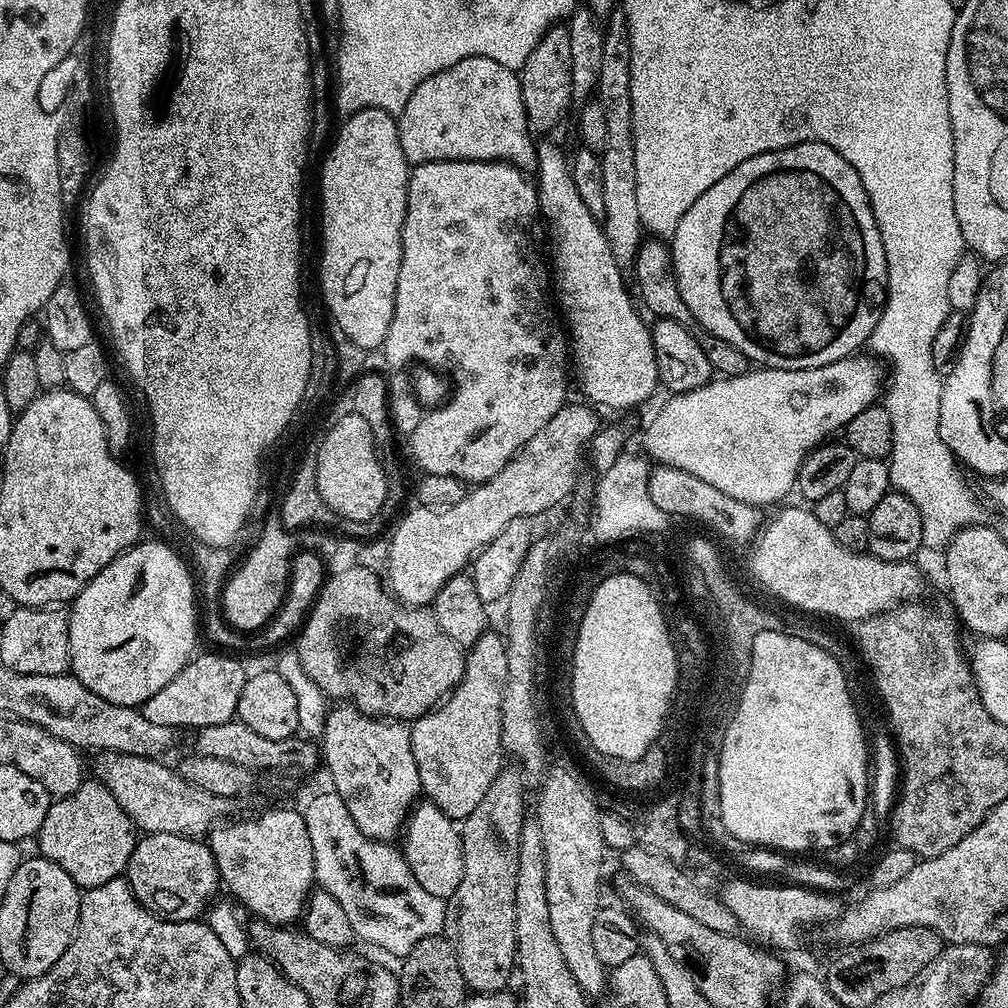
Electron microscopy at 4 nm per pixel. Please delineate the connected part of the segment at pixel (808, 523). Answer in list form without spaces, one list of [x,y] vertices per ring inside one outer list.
[[[811,507],[784,508],[772,521],[763,525],[762,531],[751,545],[752,557],[748,568],[752,576],[772,596],[785,600],[792,608],[801,608],[804,612],[817,612],[820,616],[833,616],[836,620],[859,622],[899,608],[909,602],[921,599],[924,592],[924,576],[912,560],[883,560],[863,552],[851,552],[836,540],[833,529],[822,526],[814,518]]]

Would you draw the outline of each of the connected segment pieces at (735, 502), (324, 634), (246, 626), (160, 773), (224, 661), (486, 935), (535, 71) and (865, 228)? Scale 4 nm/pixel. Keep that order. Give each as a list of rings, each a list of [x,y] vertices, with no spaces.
[[[669,464],[653,467],[648,474],[648,485],[650,486],[650,499],[656,500],[656,504],[660,504],[663,509],[666,508],[666,514],[670,518],[685,516],[688,520],[697,520],[698,523],[705,524],[708,528],[713,528],[718,535],[725,536],[728,540],[737,540],[740,544],[746,543],[745,545],[761,531],[761,509],[757,505],[747,504],[738,498],[730,498],[730,494],[722,494],[722,490],[710,486],[710,482],[702,482],[702,478],[694,478],[694,474],[690,474],[686,470],[678,470]]]
[[[368,566],[363,571],[344,572],[344,575],[337,576],[336,579],[325,579],[315,602],[312,603],[311,612],[308,613],[302,627],[299,629],[299,636],[300,641],[294,644],[294,650],[298,654],[302,670],[310,678],[314,678],[314,686],[318,686],[318,690],[322,690],[329,701],[347,702],[353,708],[357,708],[359,712],[365,712],[368,716],[401,722],[414,721],[420,716],[425,716],[431,708],[435,708],[437,704],[441,703],[451,693],[452,689],[460,683],[461,678],[464,677],[464,669],[466,667],[465,649],[451,640],[431,607],[410,608],[401,604],[382,583],[381,577],[379,580],[373,573],[373,569]]]
[[[272,514],[240,568],[226,580],[220,597],[221,614],[237,633],[261,631],[278,613],[287,595],[291,560],[296,553],[293,536],[293,531],[285,527],[279,515]]]
[[[101,750],[95,756],[95,779],[105,784],[114,798],[118,798],[118,804],[122,810],[126,810],[141,833],[157,832],[200,838],[211,833],[214,825],[223,821],[227,817],[224,815],[232,808],[233,801],[229,797],[215,796],[186,782],[175,767],[167,768],[160,764],[164,762],[159,759]]]
[[[211,651],[193,655],[177,676],[170,678],[170,682],[166,682],[166,686],[162,686],[154,698],[142,705],[143,714],[149,722],[177,730],[199,730],[218,726],[236,716],[238,698],[242,698],[242,686],[248,680],[249,673],[244,672],[243,666],[230,656],[232,654]]]
[[[514,766],[503,767],[490,784],[482,801],[478,802],[461,825],[463,842],[462,880],[457,890],[447,897],[444,908],[443,935],[454,946],[465,985],[474,992],[496,992],[507,987],[510,972],[516,959],[516,915],[514,892],[517,890],[518,850],[521,846],[521,830],[526,819],[523,773]]]
[[[567,27],[549,28],[538,42],[538,46],[534,46],[534,50],[530,50],[530,58],[526,58],[518,75],[522,86],[522,102],[526,106],[529,125],[537,133],[548,134],[555,124],[563,122],[568,107],[573,107],[574,104],[572,83],[570,82],[570,34]]]
[[[802,142],[782,150],[774,150],[766,154],[758,154],[754,158],[746,158],[742,166],[734,166],[726,178],[718,178],[686,214],[682,214],[682,222],[678,222],[678,230],[670,237],[672,250],[672,271],[676,273],[678,290],[682,294],[682,302],[690,310],[693,321],[703,331],[722,338],[722,342],[730,342],[730,346],[738,346],[742,354],[746,354],[749,362],[765,368],[781,368],[782,370],[806,370],[814,366],[826,366],[830,362],[845,360],[848,356],[859,353],[860,348],[872,339],[874,326],[878,326],[878,318],[884,311],[884,297],[888,295],[888,263],[882,246],[880,231],[872,213],[872,204],[868,200],[866,190],[862,186],[862,178],[858,178],[856,168],[838,154],[830,146],[822,142]]]

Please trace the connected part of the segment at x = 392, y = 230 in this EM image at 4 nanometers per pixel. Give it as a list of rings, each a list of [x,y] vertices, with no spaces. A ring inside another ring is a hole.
[[[363,108],[351,113],[346,119],[344,133],[337,136],[338,146],[330,151],[328,160],[328,172],[322,176],[322,192],[326,202],[326,239],[328,244],[324,248],[322,256],[322,280],[324,288],[328,292],[328,305],[331,312],[331,323],[354,342],[354,346],[362,346],[366,350],[379,349],[386,338],[386,330],[390,330],[390,318],[394,314],[394,298],[396,297],[396,287],[398,286],[398,270],[400,269],[400,259],[402,258],[402,226],[404,225],[404,215],[406,214],[406,198],[408,197],[408,173],[410,165],[408,159],[402,154],[402,146],[398,138],[397,117],[393,113],[381,108]]]

